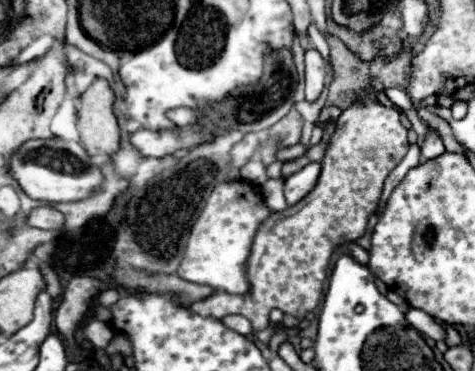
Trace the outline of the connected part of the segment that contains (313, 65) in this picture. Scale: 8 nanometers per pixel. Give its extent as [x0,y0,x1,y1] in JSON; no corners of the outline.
[305,50,325,102]

